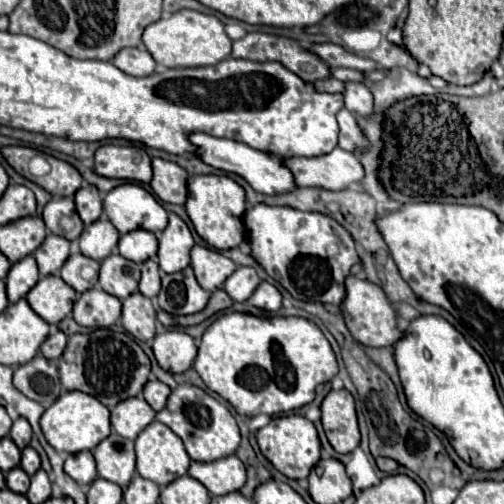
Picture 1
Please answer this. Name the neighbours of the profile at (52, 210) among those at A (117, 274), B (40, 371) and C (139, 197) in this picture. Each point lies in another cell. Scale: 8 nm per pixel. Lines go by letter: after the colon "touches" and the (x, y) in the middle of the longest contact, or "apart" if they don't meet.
A: apart
B: apart
C: apart

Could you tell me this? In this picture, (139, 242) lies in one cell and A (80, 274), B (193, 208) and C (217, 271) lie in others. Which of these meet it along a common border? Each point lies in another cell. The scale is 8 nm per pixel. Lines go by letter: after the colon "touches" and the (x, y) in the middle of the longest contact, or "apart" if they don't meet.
A: apart
B: apart
C: apart

